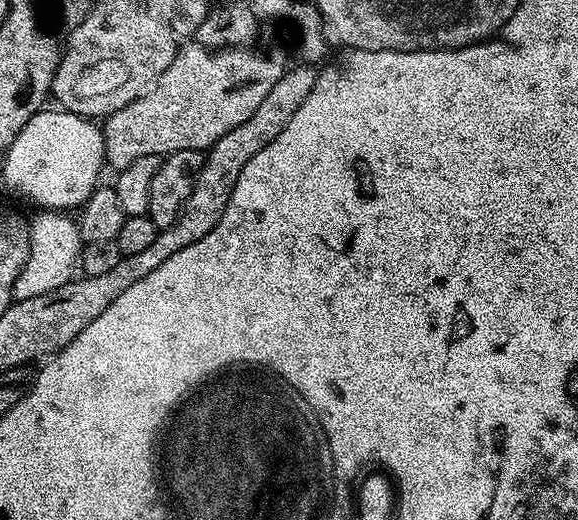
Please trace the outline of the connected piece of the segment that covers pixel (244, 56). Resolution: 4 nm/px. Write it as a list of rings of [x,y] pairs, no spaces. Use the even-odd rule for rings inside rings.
[[[188,43],[183,45],[173,59],[173,63],[169,63],[169,67],[165,67],[165,71],[154,85],[142,93],[137,99],[133,99],[133,103],[129,103],[125,107],[121,107],[115,113],[111,113],[102,122],[103,131],[103,155],[108,166],[111,165],[115,171],[129,168],[131,164],[136,163],[137,159],[145,156],[157,156],[160,159],[167,156],[168,153],[176,153],[177,151],[185,151],[186,149],[198,149],[206,151],[211,148],[213,143],[217,143],[217,139],[221,139],[221,135],[229,135],[229,131],[233,131],[233,127],[241,127],[241,123],[245,123],[245,119],[249,119],[249,115],[253,115],[253,111],[257,111],[257,107],[261,107],[261,103],[265,100],[265,95],[269,95],[269,91],[273,91],[273,87],[283,77],[289,68],[289,60],[279,49],[271,49],[268,53],[258,53],[255,47],[228,47],[226,49],[207,49],[198,43]]]

